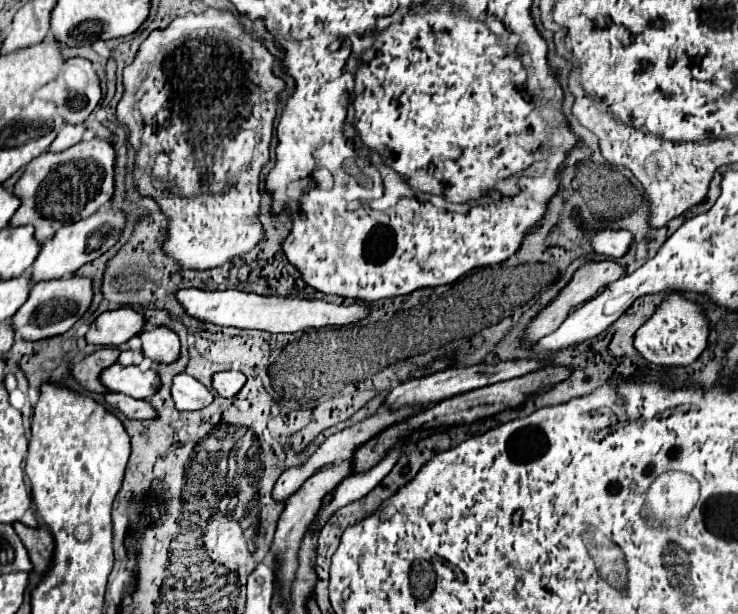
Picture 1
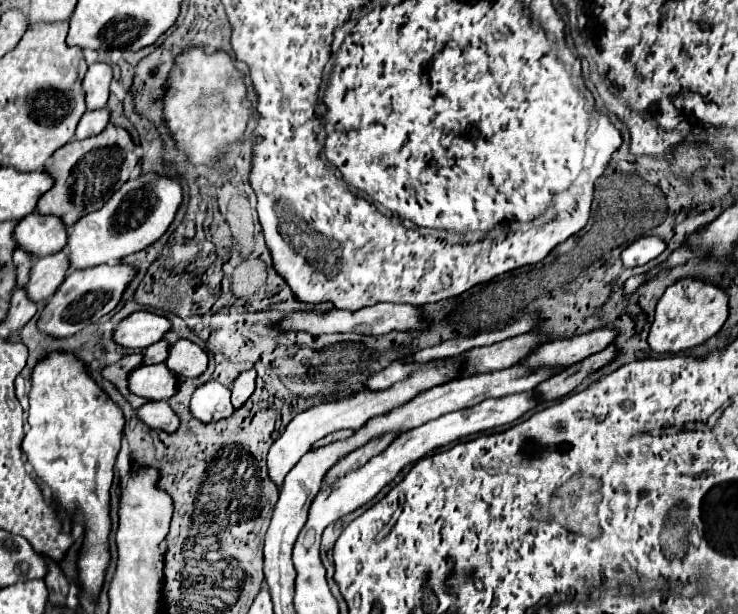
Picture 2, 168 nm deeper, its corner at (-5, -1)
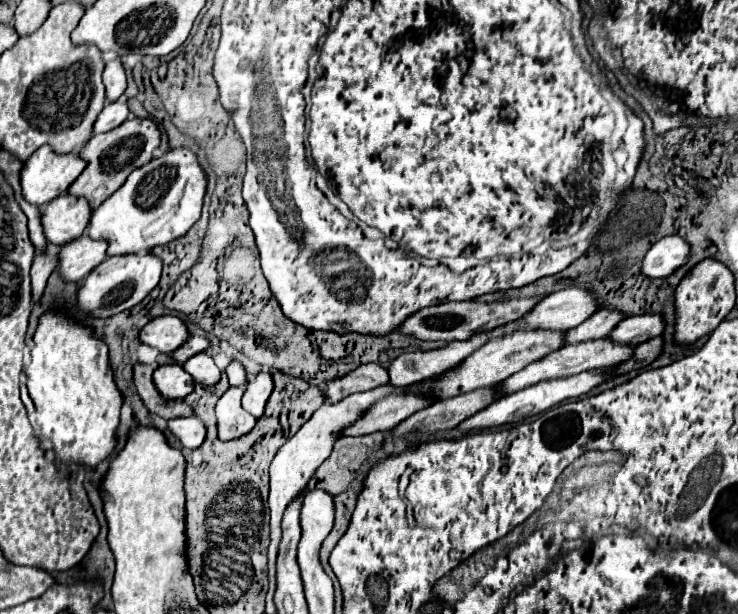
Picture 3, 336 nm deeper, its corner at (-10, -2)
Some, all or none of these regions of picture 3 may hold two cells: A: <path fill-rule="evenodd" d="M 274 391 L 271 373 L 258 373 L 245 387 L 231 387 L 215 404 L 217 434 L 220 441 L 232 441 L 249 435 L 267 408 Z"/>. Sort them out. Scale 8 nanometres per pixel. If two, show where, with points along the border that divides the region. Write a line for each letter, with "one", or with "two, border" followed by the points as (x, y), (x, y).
A: two, border (245, 387), (240, 403), (257, 418)

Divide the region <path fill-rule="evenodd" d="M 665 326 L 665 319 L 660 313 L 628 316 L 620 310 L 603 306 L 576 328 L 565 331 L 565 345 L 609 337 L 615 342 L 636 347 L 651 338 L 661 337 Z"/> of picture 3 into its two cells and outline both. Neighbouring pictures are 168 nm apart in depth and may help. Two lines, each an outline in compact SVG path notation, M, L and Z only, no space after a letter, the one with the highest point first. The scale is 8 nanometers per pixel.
M603 306L599 312L590 316L588 320L565 331L565 345L587 342L587 340L598 340L609 337L609 333L616 329L616 326L625 320L628 314L620 310Z
M644 313L628 316L622 320L609 338L615 342L623 343L629 346L643 344L651 338L661 337L666 326L663 314L660 313Z

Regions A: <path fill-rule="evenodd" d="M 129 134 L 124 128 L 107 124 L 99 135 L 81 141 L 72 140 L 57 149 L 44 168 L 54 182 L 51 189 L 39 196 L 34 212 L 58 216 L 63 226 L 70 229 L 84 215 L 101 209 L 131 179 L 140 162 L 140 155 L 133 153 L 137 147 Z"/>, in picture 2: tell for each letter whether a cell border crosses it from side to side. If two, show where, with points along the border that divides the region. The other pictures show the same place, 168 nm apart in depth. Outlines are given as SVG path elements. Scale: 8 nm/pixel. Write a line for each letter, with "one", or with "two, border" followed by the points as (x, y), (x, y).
A: one

